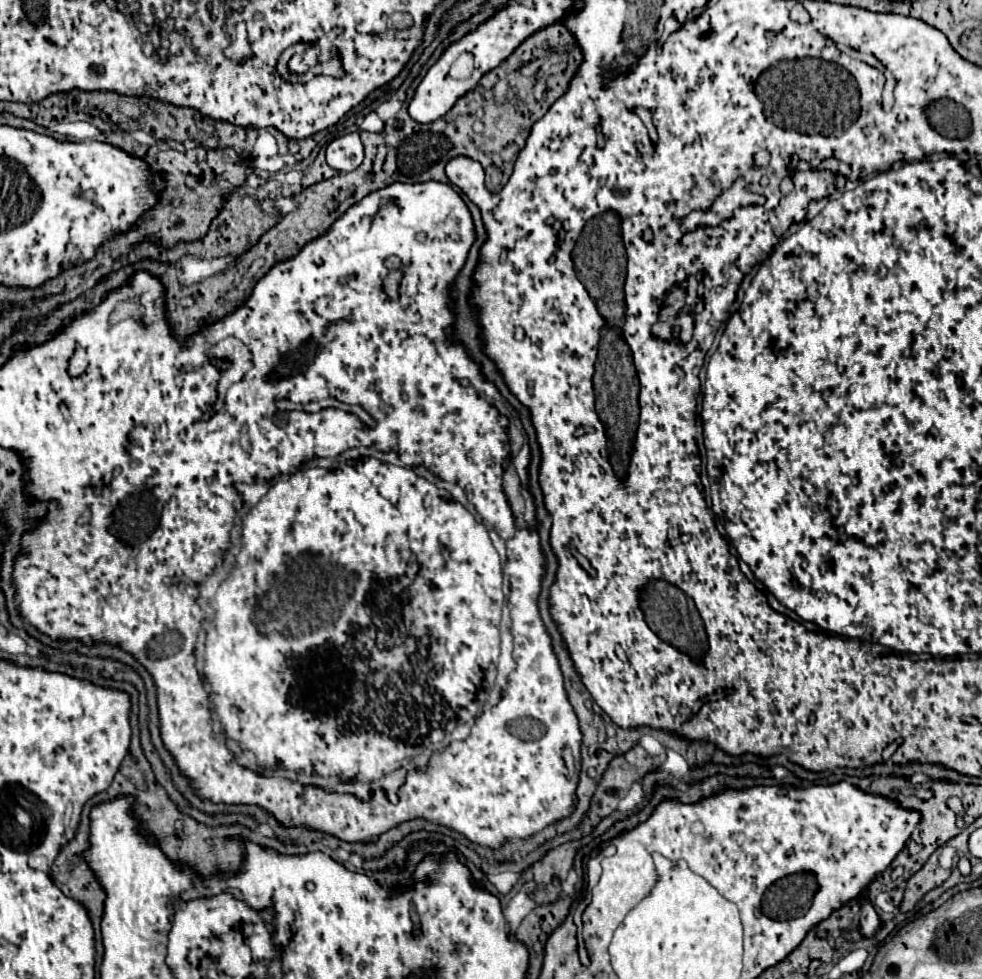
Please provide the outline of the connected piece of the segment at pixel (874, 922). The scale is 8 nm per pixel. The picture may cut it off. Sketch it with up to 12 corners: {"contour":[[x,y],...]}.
{"contour":[[865,900],[858,931],[872,937],[880,926],[873,904]]}

